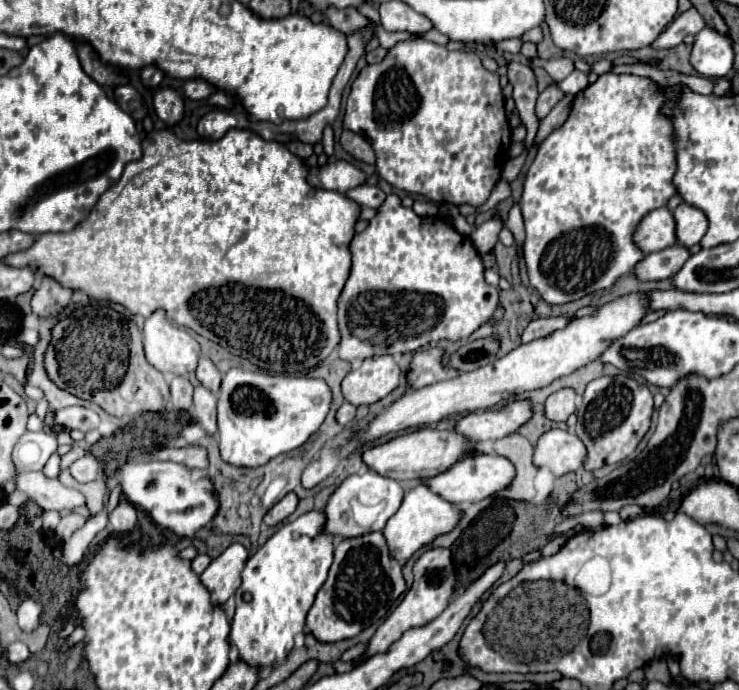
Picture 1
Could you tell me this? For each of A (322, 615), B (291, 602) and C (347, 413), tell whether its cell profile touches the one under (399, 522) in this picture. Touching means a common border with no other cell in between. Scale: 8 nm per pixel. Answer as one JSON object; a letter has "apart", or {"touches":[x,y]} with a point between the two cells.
{"A":{"touches":[389,548]},"B":"apart","C":"apart"}

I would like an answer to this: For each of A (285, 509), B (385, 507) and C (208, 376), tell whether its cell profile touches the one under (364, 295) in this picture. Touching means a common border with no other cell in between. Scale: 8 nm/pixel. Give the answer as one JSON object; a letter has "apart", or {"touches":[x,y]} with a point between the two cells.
{"A":"apart","B":"apart","C":"apart"}

